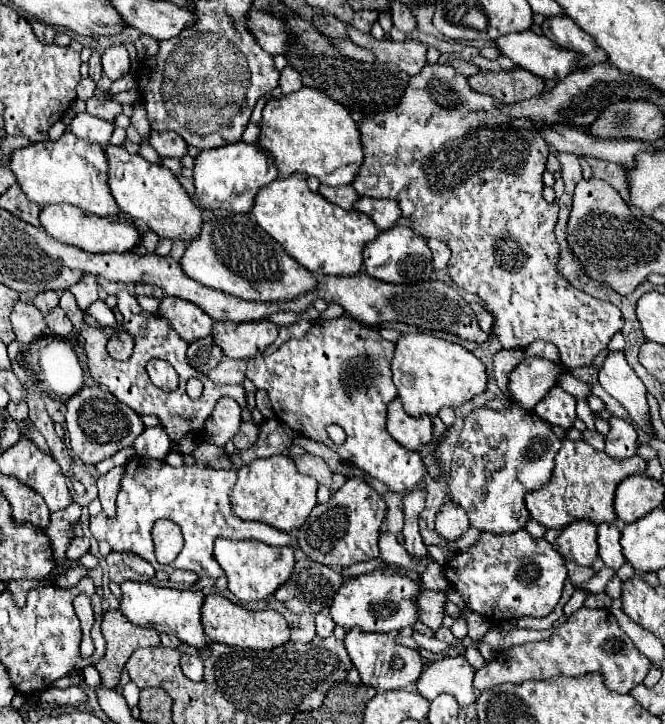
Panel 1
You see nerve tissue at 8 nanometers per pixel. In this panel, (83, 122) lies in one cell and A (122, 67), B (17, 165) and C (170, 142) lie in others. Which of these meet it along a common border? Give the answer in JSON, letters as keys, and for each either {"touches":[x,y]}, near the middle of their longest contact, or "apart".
{"A":"apart","B":{"touches":[84,139]},"C":"apart"}

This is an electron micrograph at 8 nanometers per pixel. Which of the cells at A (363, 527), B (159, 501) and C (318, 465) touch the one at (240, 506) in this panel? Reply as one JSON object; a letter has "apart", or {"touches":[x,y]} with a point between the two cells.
{"A":{"touches":[306,518]},"B":{"touches":[253,520]},"C":{"touches":[303,473]}}

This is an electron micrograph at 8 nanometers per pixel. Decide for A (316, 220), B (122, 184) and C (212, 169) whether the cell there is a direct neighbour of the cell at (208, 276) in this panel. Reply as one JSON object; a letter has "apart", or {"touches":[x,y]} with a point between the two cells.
{"A":{"touches":[283,247]},"B":{"touches":[200,228]},"C":{"touches":[227,210]}}

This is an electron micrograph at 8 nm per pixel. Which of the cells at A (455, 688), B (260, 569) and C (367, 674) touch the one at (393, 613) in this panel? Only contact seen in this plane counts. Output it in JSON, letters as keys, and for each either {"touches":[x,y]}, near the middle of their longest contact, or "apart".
{"A":"apart","B":"apart","C":{"touches":[369,631]}}

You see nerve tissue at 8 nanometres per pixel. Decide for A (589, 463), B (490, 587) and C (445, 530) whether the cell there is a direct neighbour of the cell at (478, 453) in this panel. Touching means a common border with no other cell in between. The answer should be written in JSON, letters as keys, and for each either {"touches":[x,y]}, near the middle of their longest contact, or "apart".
{"A":{"touches":[545,485]},"B":{"touches":[502,532]},"C":{"touches":[463,510]}}

